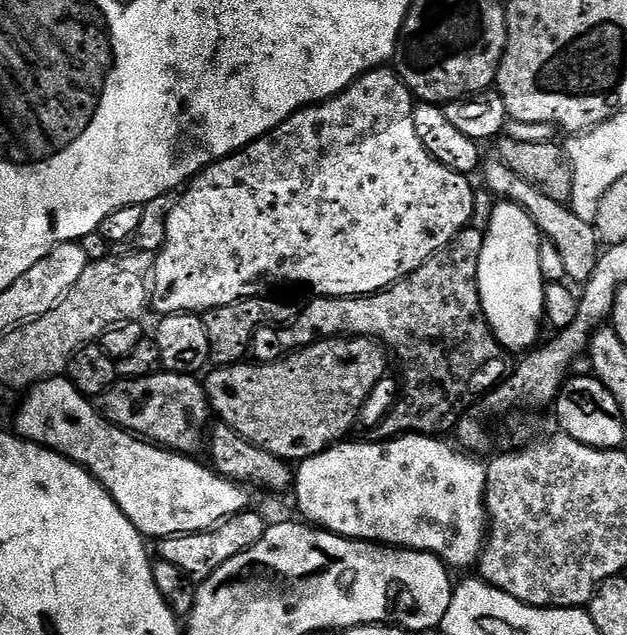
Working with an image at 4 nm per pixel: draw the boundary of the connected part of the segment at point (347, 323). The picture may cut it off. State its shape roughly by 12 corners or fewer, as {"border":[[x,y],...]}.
{"border":[[483,229],[373,296],[318,296],[286,350],[377,338],[402,397],[373,439],[441,437],[507,379]]}

